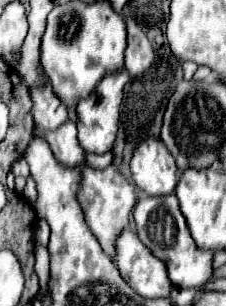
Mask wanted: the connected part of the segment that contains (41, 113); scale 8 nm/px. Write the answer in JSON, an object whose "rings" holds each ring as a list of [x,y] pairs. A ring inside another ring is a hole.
{"rings":[[[41,70],[41,76],[45,78],[45,86],[33,90],[33,118],[35,118],[35,134],[41,136],[43,130],[55,130],[67,120],[67,108],[61,100],[57,100],[57,94],[53,92],[45,72]]]}

